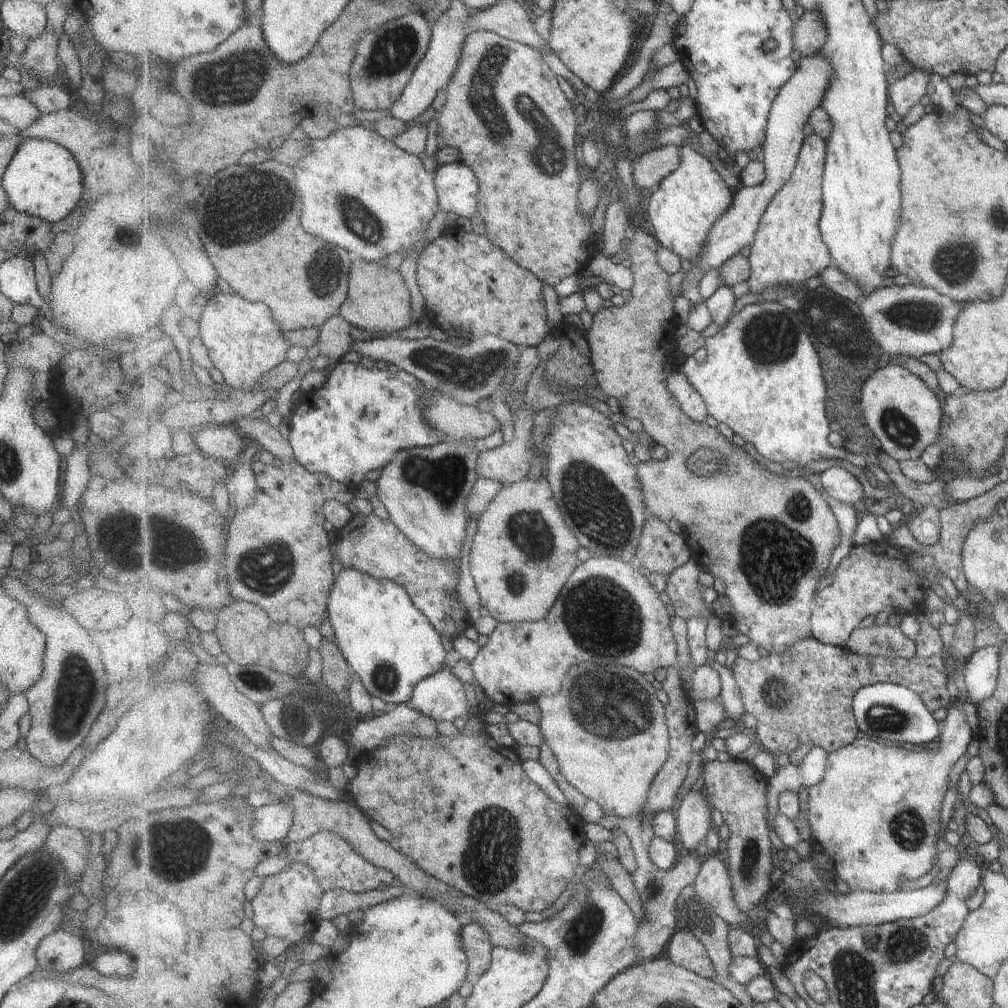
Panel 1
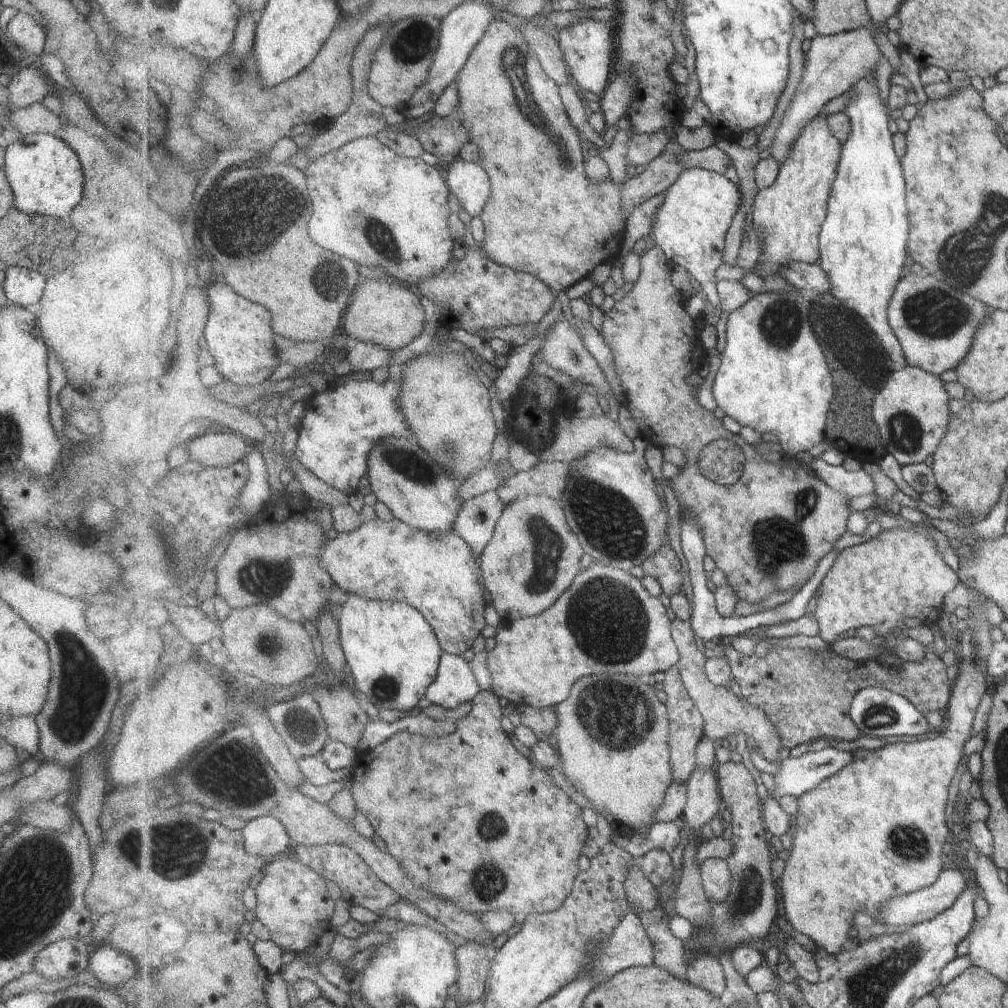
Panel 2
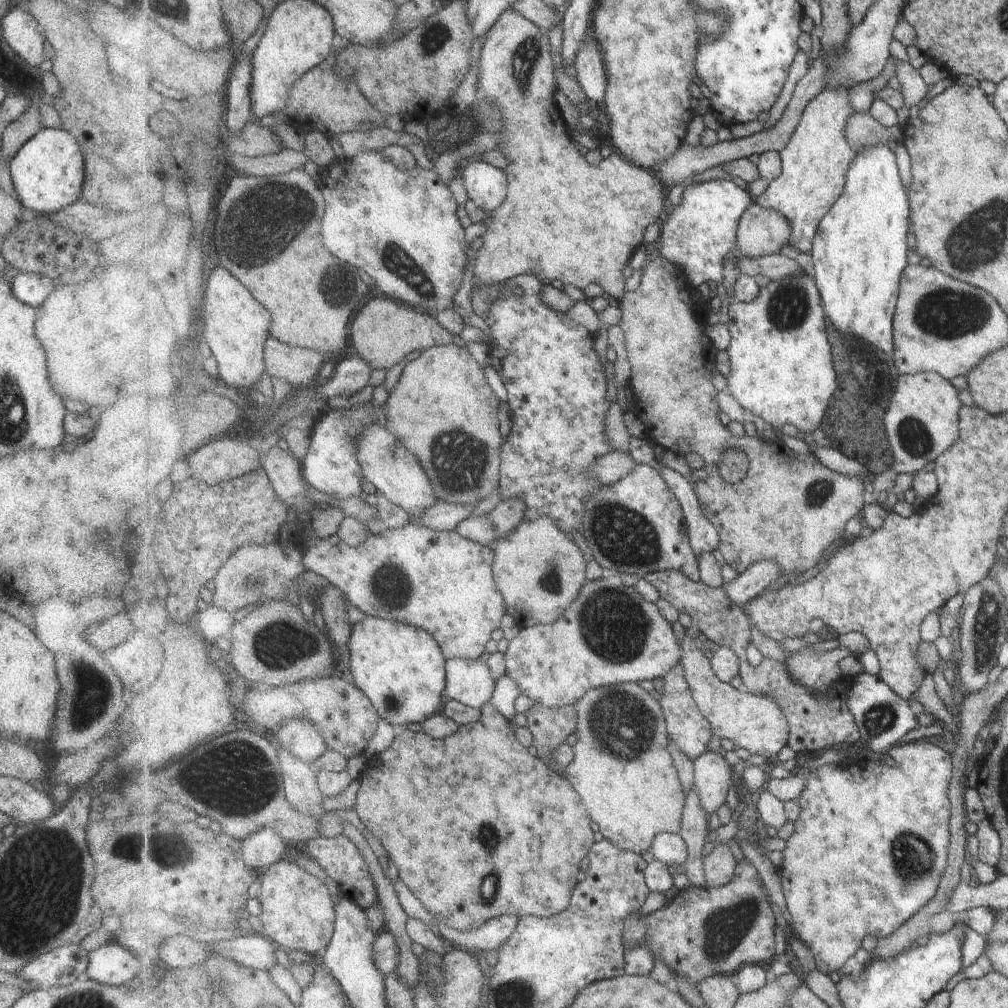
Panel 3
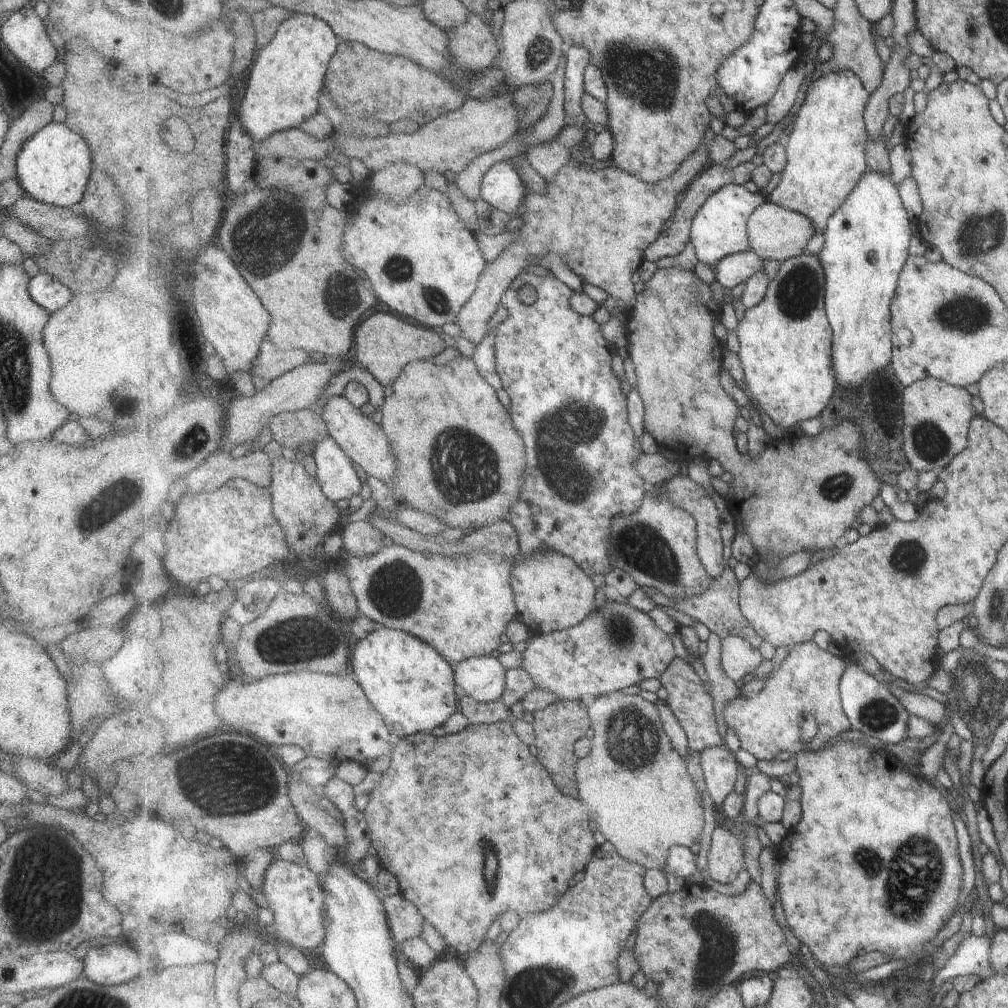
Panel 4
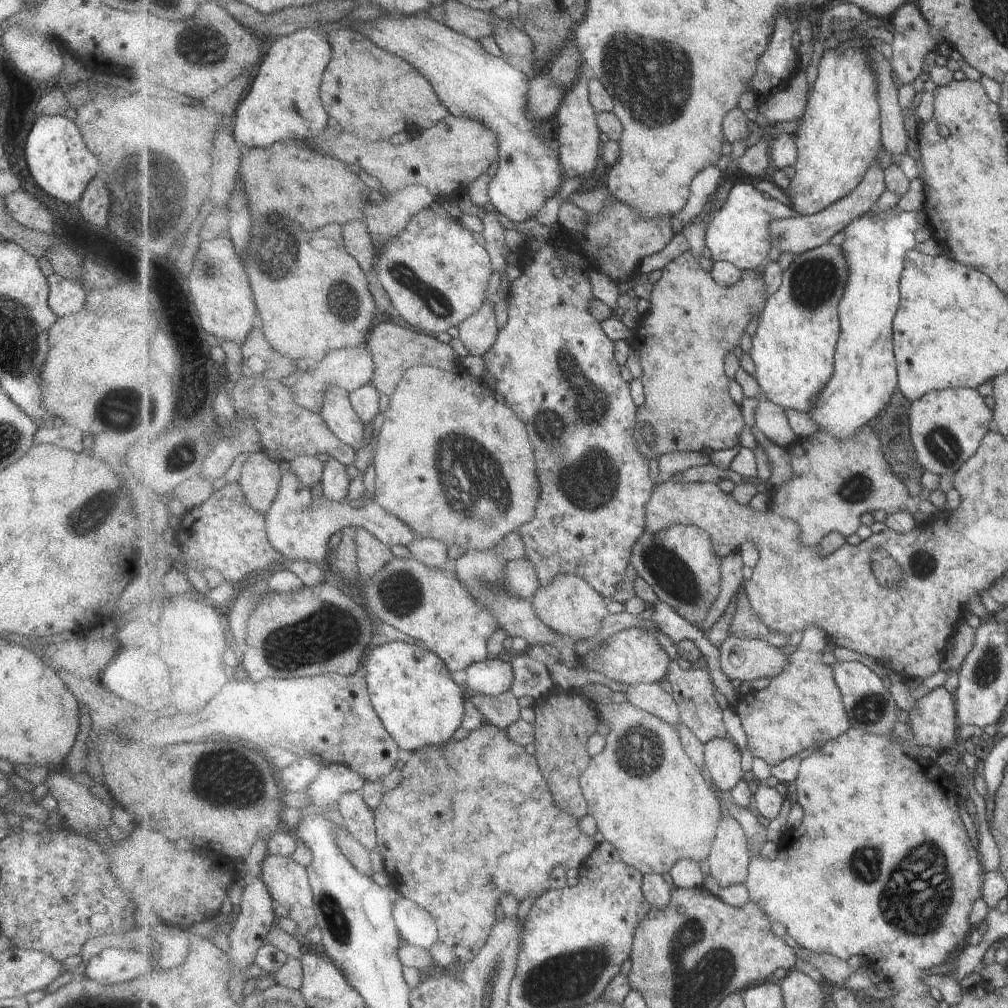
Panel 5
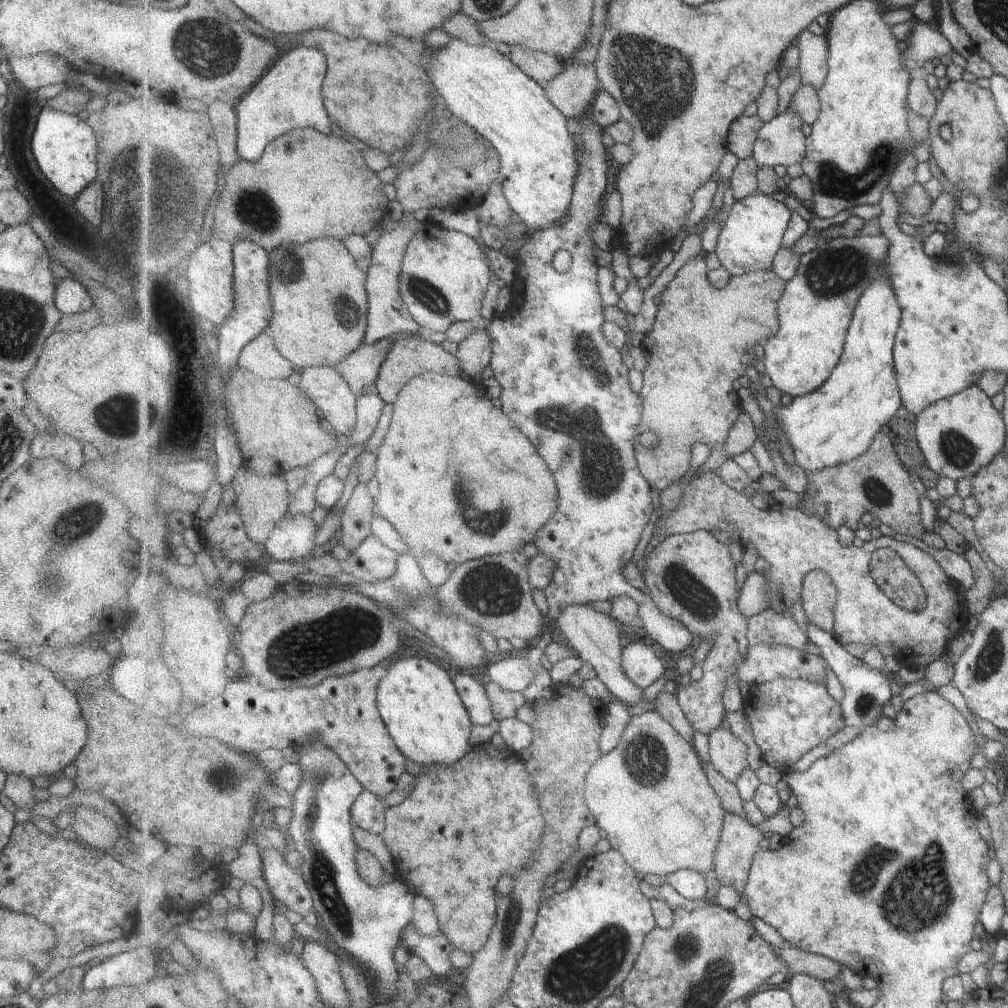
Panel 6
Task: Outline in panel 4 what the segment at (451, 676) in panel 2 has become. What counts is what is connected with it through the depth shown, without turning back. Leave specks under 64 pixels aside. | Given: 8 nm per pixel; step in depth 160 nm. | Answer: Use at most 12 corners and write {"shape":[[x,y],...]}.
{"shape":[[496,657],[454,668],[458,690],[482,703],[498,701],[506,668]]}

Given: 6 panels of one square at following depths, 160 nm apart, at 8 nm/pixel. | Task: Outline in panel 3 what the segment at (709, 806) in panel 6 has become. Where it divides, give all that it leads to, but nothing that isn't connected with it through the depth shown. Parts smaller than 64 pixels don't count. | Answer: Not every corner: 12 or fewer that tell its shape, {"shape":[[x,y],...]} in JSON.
{"shape":[[591,689],[565,778],[603,839],[649,857],[688,797],[662,704]]}

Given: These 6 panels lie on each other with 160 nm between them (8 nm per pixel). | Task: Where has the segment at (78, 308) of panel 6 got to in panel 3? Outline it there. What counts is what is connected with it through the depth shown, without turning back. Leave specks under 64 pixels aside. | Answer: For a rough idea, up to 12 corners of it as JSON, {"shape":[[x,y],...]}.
{"shape":[[19,273],[12,295],[38,307],[52,291],[52,276]]}

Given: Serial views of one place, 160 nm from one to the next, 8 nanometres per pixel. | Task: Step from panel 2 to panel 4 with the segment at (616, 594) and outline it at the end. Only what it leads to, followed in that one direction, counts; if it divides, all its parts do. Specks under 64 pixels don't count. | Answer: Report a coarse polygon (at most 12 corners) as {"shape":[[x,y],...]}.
{"shape":[[629,601],[530,638],[522,667],[563,701],[661,678],[669,635]]}

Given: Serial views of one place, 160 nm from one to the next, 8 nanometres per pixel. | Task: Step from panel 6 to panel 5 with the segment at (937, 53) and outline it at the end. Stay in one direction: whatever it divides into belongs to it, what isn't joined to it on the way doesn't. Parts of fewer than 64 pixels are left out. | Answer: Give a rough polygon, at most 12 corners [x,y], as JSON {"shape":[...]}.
{"shape":[[917,3],[900,6],[890,29],[901,84],[926,73],[937,50]]}

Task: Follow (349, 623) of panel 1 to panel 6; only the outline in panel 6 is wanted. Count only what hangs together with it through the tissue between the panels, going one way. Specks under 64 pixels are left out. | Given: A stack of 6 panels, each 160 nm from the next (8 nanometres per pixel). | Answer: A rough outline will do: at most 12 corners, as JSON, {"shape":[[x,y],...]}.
{"shape":[[402,656],[378,707],[409,760],[454,765],[469,711],[429,657]]}

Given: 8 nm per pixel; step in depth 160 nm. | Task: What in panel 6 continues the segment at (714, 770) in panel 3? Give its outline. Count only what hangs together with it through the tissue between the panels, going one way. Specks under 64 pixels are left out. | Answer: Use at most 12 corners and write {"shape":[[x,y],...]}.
{"shape":[[727,728],[710,735],[710,761],[736,783],[747,746]]}

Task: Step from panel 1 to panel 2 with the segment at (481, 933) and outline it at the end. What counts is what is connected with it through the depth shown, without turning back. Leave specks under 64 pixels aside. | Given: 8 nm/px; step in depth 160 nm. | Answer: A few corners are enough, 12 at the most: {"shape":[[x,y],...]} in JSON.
{"shape":[[471,943],[456,952],[457,1002],[484,1000],[492,952]]}

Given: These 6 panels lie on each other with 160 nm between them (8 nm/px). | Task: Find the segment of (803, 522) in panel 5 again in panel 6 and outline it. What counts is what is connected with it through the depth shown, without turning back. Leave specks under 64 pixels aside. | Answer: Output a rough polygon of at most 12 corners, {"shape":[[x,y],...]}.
{"shape":[[885,432],[807,473],[798,508],[836,531],[869,512],[921,538],[919,494]]}

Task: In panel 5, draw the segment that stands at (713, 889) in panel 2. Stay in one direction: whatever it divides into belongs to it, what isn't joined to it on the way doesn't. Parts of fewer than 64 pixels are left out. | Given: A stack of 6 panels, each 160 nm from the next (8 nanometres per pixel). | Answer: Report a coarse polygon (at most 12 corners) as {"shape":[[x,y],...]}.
{"shape":[[722,818],[707,862],[722,888],[743,884],[752,850],[742,824]]}

